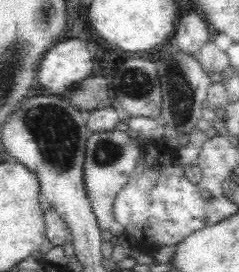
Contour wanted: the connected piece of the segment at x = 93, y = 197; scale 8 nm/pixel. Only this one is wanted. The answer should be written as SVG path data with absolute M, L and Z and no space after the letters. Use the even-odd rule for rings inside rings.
M114 129L106 133L92 133L88 138L84 180L86 180L87 196L98 217L98 225L103 230L109 230L113 234L121 232L120 222L114 212L114 203L119 191L128 185L139 157L140 148L128 132Z

